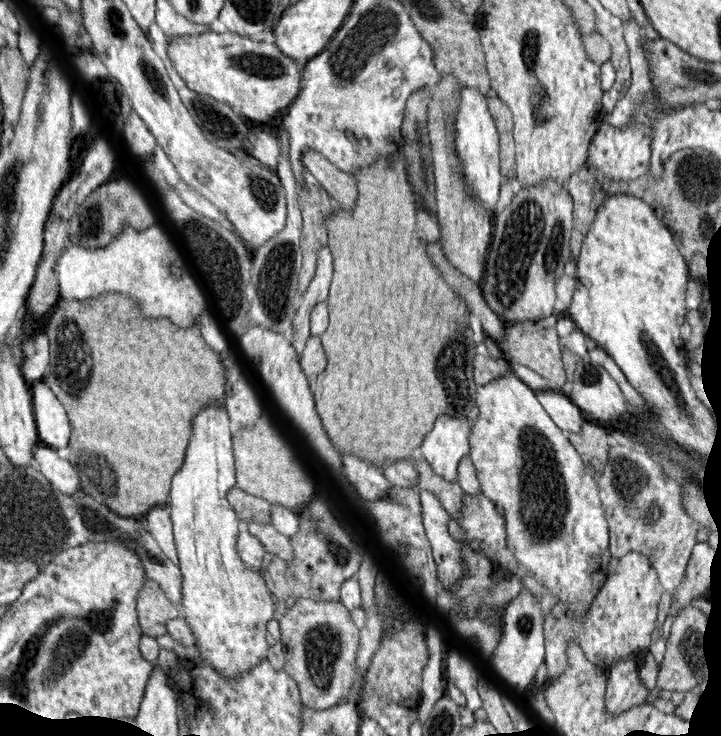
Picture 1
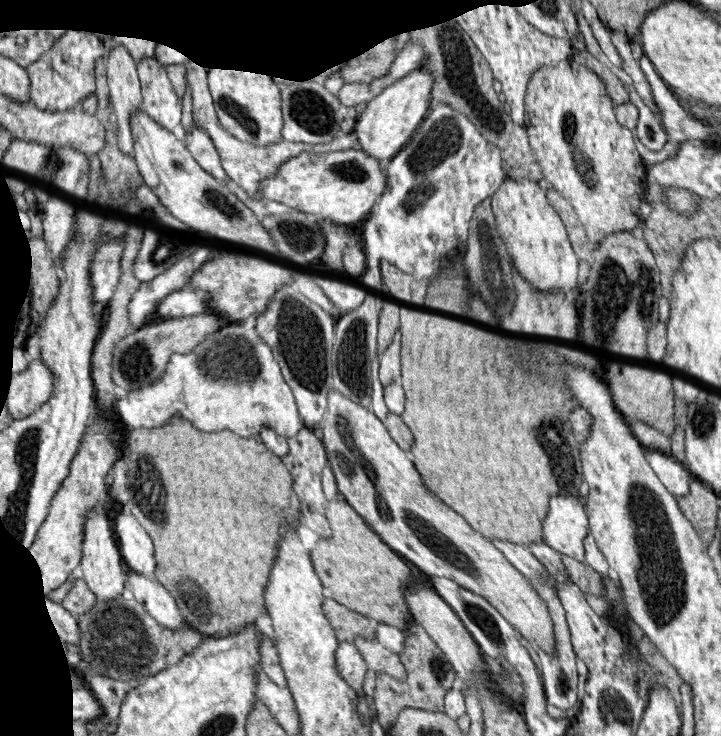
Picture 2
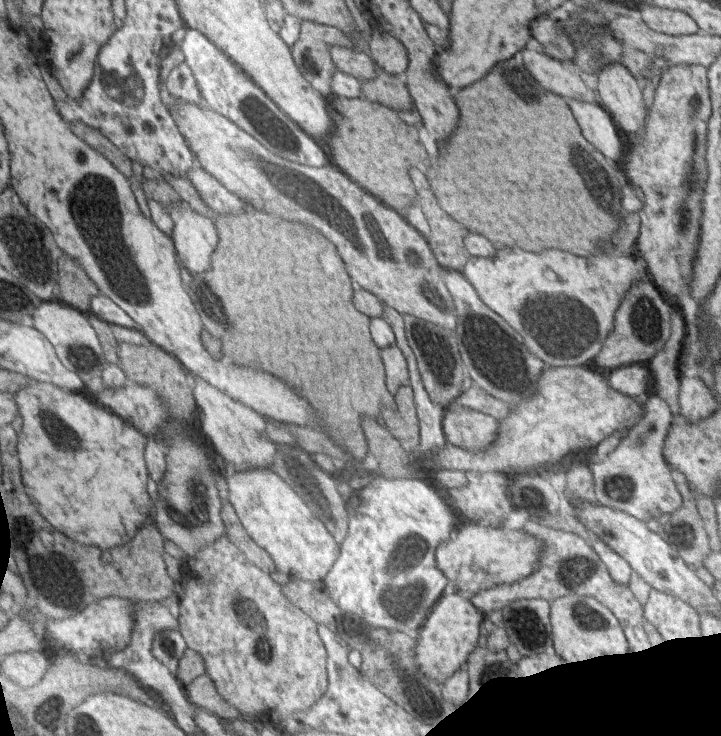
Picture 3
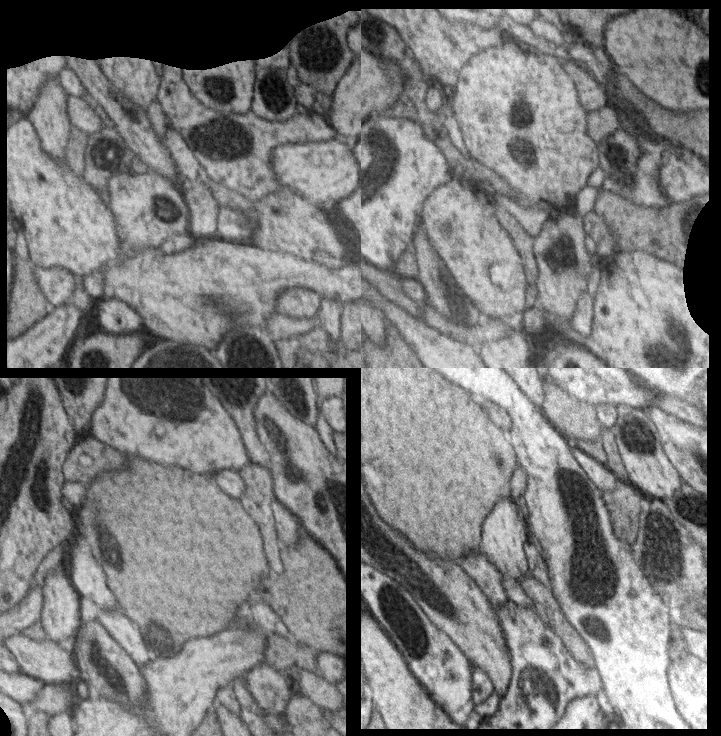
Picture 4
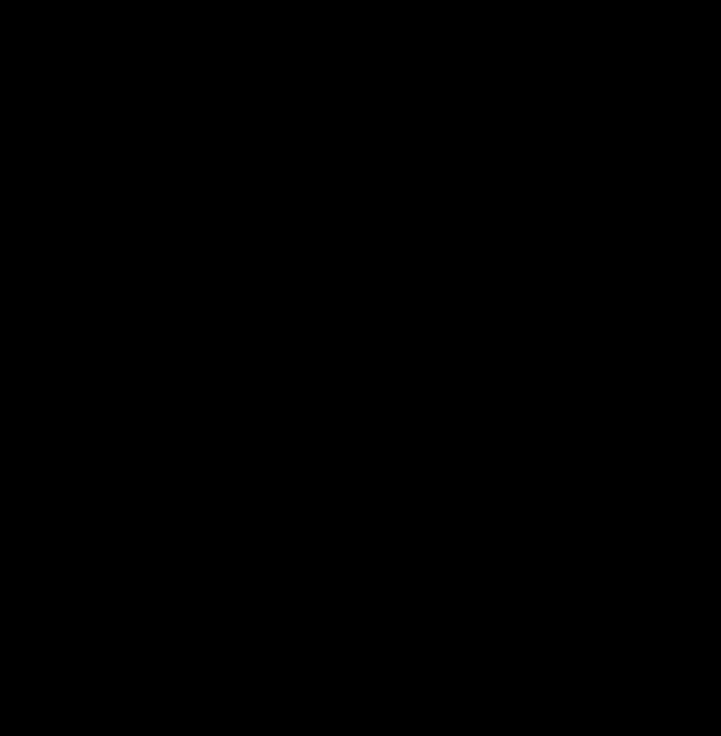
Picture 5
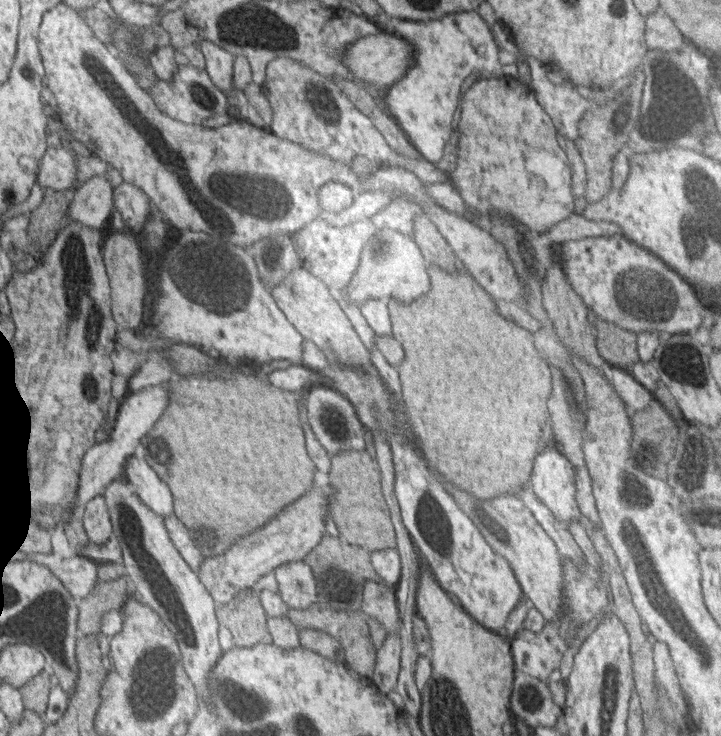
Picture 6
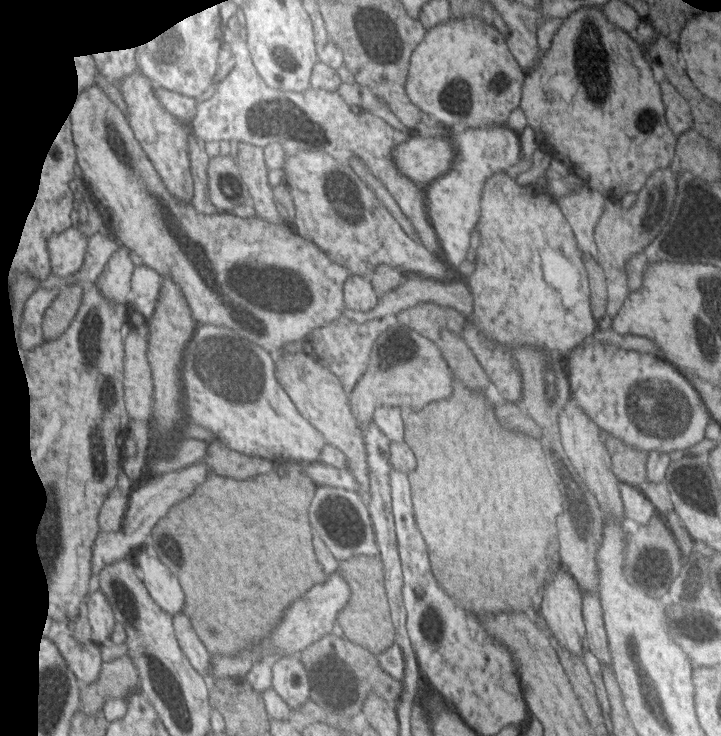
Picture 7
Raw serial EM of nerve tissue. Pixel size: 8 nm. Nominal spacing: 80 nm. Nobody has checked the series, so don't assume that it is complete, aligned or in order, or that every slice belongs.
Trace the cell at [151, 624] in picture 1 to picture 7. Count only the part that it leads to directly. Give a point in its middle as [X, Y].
[243, 708]

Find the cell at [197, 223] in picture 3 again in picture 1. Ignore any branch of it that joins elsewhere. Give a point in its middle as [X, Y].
[446, 444]

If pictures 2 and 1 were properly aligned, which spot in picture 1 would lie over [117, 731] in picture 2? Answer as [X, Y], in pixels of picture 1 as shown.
[13, 605]

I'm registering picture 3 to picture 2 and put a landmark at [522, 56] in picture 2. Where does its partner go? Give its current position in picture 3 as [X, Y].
[333, 698]

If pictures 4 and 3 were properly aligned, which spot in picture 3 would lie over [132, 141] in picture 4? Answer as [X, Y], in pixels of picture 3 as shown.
[659, 551]

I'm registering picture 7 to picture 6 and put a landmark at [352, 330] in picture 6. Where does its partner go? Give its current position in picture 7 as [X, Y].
[365, 428]

